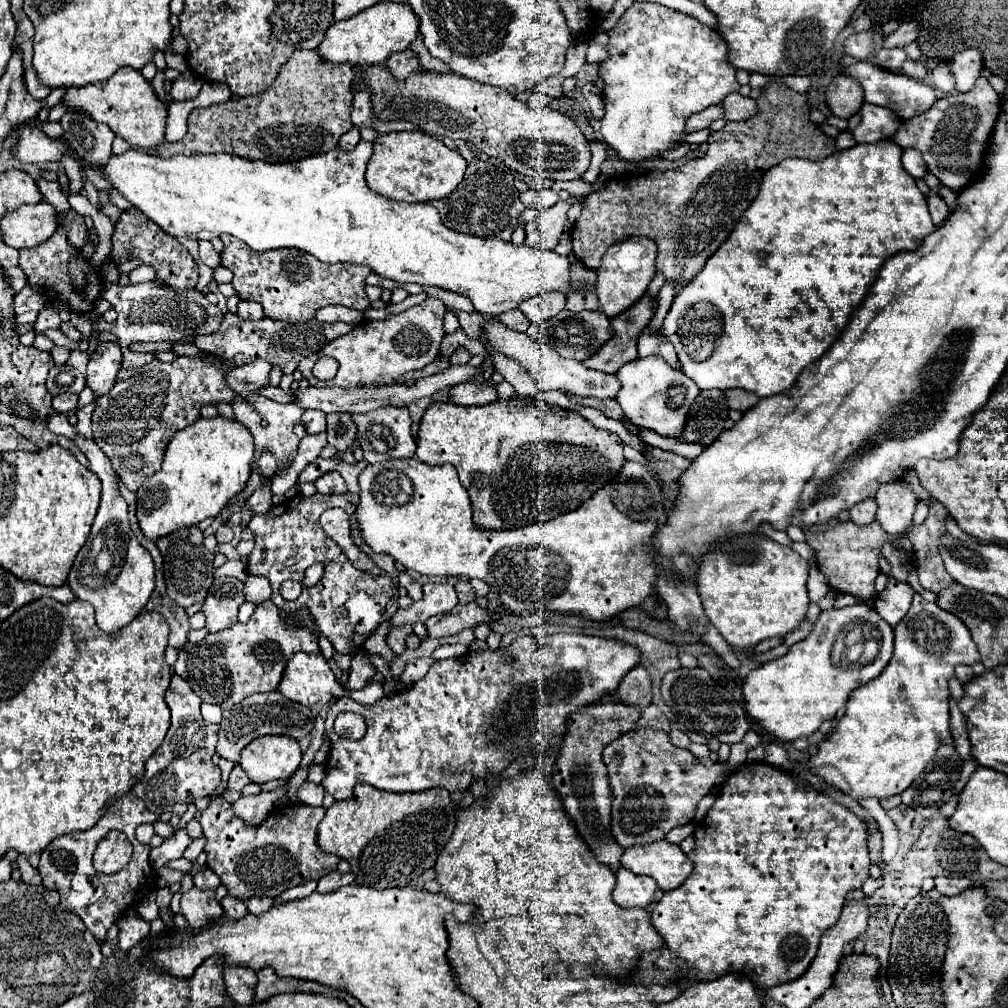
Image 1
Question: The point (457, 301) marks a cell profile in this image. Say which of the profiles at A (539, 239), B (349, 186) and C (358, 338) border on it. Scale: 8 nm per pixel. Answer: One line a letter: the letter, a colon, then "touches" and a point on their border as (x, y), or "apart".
A: apart
B: touches (453, 292)
C: touches (439, 300)

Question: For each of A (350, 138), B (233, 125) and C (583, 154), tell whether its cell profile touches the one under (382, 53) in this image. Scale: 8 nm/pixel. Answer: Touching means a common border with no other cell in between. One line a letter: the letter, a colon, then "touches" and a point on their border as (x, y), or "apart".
A: apart
B: touches (330, 62)
C: touches (374, 64)

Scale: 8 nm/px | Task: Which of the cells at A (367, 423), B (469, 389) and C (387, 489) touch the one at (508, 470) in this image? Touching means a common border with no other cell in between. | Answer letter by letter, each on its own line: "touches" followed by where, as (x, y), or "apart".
A: touches (415, 447)
B: touches (471, 405)
C: touches (514, 528)

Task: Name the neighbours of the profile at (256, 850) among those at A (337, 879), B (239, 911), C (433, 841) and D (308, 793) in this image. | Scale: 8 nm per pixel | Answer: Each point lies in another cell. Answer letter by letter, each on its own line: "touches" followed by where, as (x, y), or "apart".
A: touches (326, 873)
B: touches (236, 896)
C: touches (319, 843)
D: touches (309, 805)

